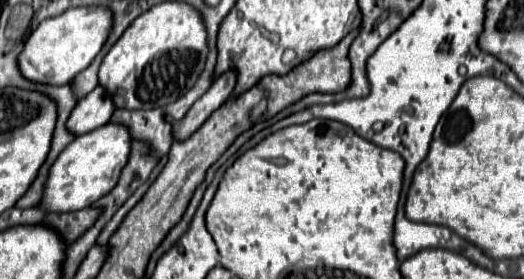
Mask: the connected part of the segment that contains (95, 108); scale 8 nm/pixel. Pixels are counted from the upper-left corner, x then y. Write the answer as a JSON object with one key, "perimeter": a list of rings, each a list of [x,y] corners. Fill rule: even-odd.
{"perimeter":[[[97,86],[93,92],[89,92],[85,98],[77,102],[65,126],[69,126],[71,134],[81,136],[81,134],[87,134],[89,130],[105,126],[113,112],[115,112],[115,106],[111,98],[107,98],[105,90]]]}

